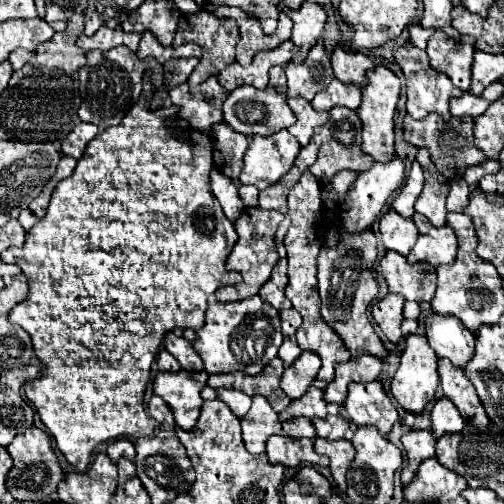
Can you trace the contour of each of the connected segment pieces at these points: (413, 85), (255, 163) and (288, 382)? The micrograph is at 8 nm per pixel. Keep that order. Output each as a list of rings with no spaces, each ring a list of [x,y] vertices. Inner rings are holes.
[[[400,46],[394,50],[396,62],[400,64],[404,76],[406,76],[406,88],[408,88],[408,114],[416,120],[422,120],[424,116],[428,116],[430,112],[436,112],[442,116],[442,120],[450,120],[450,98],[456,96],[456,88],[452,84],[452,80],[448,80],[446,76],[442,76],[442,72],[434,72],[434,68],[430,68],[428,64],[428,56],[424,50],[418,50],[414,46]]]
[[[280,130],[272,136],[250,138],[240,174],[242,184],[252,184],[258,190],[272,186],[290,170],[298,152],[300,144],[288,130]]]
[[[304,350],[294,364],[290,364],[280,380],[280,388],[294,400],[300,398],[308,386],[312,386],[320,370],[320,358],[312,350]]]

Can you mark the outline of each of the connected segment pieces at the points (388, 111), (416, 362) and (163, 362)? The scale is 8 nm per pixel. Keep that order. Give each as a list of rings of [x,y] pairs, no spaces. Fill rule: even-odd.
[[[374,66],[366,72],[368,84],[362,88],[362,104],[358,116],[362,120],[362,150],[378,162],[386,162],[394,154],[394,112],[400,94],[398,76],[386,66]]]
[[[406,336],[406,348],[402,352],[402,358],[400,358],[400,366],[392,378],[392,394],[394,398],[398,400],[398,404],[404,408],[404,410],[410,410],[410,412],[422,412],[426,408],[426,404],[434,398],[436,394],[436,388],[440,384],[438,380],[438,356],[434,354],[434,350],[428,346],[428,340],[426,336]]]
[[[162,350],[158,354],[158,372],[162,372],[162,370],[166,370],[166,372],[178,372],[180,370],[180,364],[166,350]]]

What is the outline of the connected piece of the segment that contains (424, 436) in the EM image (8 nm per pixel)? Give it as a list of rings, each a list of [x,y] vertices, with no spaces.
[[[408,430],[402,436],[402,444],[404,444],[404,450],[408,454],[408,464],[402,470],[402,482],[408,484],[414,478],[418,464],[426,458],[436,456],[436,448],[434,448],[436,440],[434,440],[432,432],[428,430]]]

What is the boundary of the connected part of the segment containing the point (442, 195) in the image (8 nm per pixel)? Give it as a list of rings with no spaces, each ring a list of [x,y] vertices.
[[[426,148],[418,150],[416,160],[424,170],[424,190],[416,200],[416,212],[424,214],[436,228],[440,228],[446,224],[448,180],[436,170],[430,152],[426,152]]]

